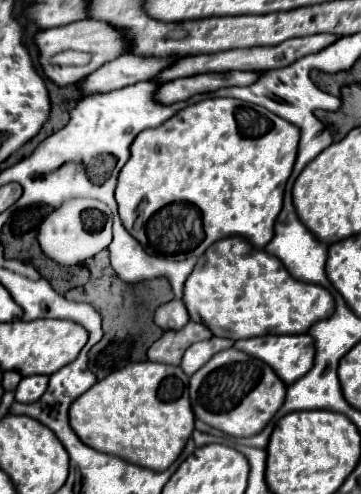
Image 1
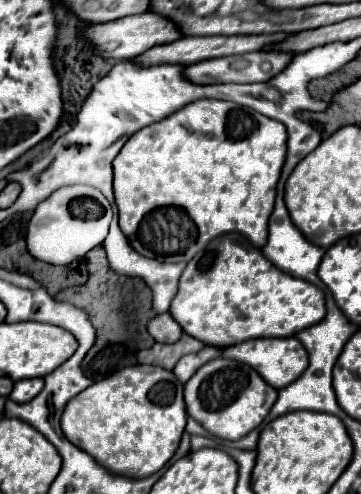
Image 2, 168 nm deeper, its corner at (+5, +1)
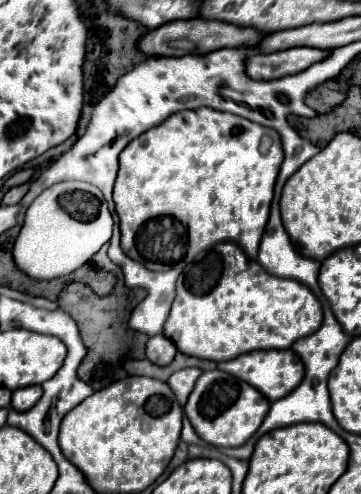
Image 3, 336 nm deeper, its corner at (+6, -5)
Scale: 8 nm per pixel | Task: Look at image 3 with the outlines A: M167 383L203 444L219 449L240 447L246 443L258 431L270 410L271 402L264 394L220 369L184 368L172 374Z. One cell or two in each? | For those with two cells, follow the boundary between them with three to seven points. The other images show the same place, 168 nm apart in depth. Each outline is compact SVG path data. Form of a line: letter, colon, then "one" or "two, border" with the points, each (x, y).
A: two, border (203, 371), (196, 379), (183, 406)

